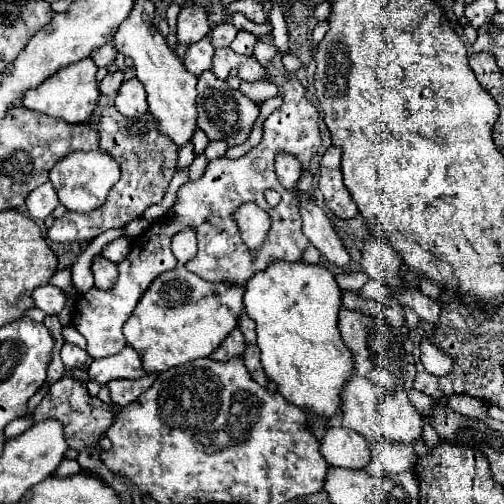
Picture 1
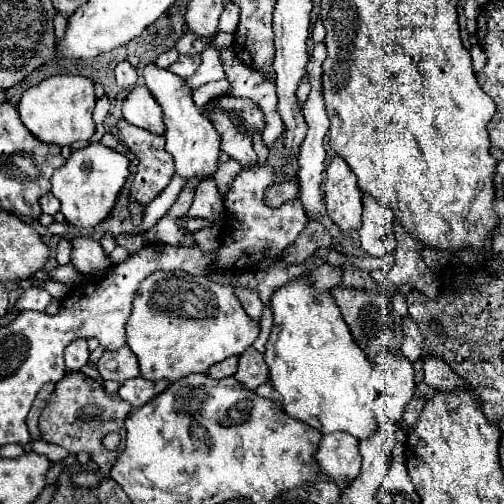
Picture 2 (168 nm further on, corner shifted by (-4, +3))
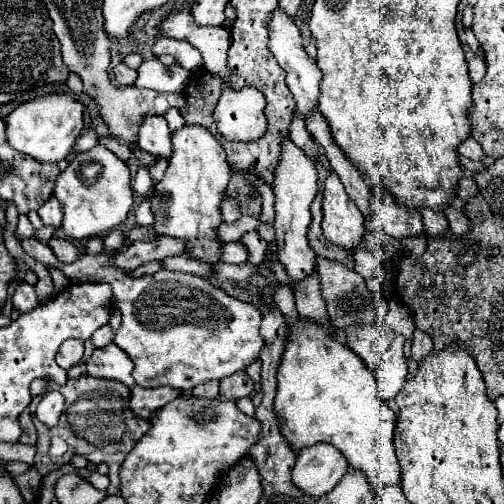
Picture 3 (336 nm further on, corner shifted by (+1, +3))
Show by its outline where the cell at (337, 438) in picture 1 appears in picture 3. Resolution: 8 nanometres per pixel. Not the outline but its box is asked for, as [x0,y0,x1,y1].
[291,444,345,498]

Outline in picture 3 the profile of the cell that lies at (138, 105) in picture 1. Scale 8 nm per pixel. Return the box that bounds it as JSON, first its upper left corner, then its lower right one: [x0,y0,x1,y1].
[137,116,173,160]

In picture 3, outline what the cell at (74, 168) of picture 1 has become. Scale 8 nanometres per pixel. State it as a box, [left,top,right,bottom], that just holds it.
[55,146,133,240]

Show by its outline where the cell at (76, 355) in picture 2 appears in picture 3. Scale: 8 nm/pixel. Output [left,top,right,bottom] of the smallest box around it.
[57,340,83,370]

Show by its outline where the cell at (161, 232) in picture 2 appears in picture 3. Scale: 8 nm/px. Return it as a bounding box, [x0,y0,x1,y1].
[223,242,249,264]

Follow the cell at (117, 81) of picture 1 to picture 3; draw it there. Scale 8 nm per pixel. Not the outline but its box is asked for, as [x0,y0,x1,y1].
[113,62,137,86]

